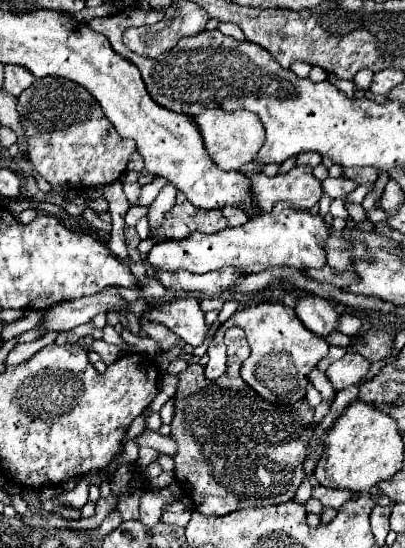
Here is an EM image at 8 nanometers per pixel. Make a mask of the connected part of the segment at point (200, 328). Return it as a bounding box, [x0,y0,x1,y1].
[150,299,210,347]

